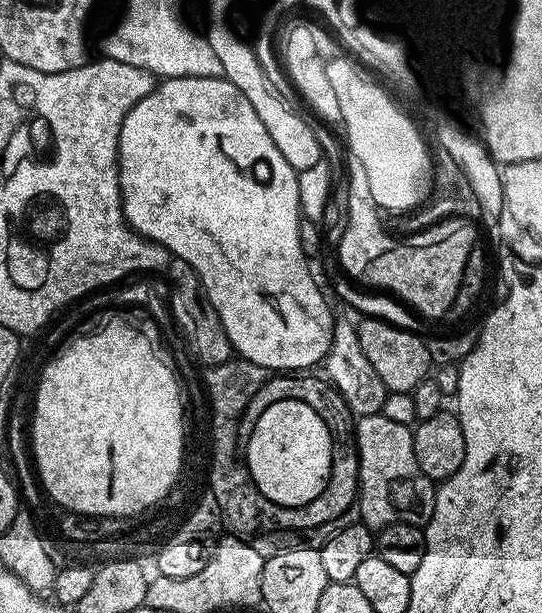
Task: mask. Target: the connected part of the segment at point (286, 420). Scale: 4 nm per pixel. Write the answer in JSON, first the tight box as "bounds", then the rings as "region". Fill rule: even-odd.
{"bounds":[246,398,332,506],"region":[[[293,398],[278,400],[278,404],[270,404],[270,408],[258,416],[254,432],[246,439],[246,465],[252,483],[280,506],[309,504],[328,484],[332,443],[322,416],[318,416],[310,404]]]}

